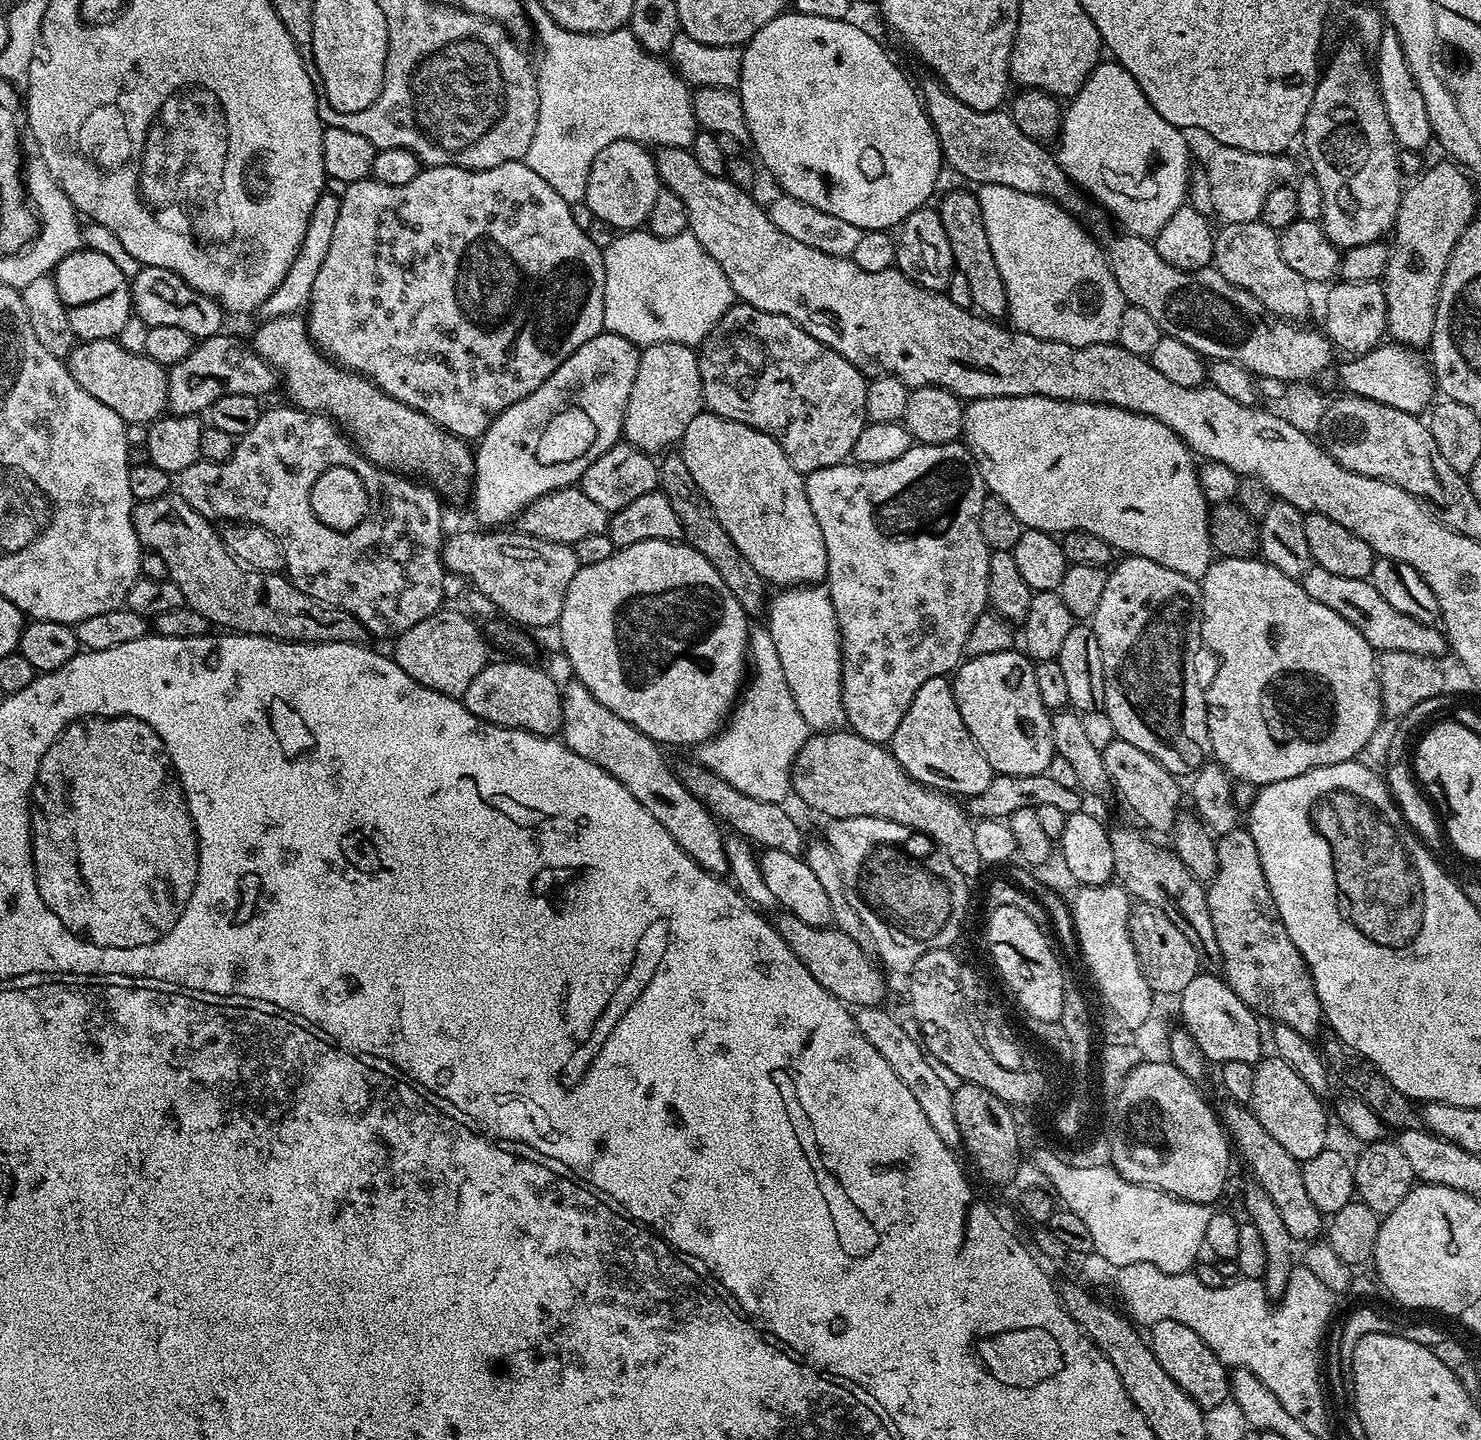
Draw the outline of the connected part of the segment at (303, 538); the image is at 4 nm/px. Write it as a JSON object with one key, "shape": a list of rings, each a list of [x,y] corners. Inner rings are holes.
{"shape":[[[265,407],[254,430],[235,441],[230,458],[222,462],[201,458],[194,466],[186,466],[186,470],[178,473],[179,496],[207,520],[257,524],[274,534],[284,551],[284,567],[292,585],[310,594],[310,598],[345,608],[373,637],[398,637],[410,630],[410,626],[422,622],[422,618],[430,618],[430,614],[441,611],[446,577],[442,555],[446,531],[440,493],[427,482],[379,468],[367,460],[332,417],[283,407]],[[338,466],[352,468],[374,501],[365,519],[349,532],[330,529],[320,522],[310,504],[311,487],[318,476],[327,468]]]}

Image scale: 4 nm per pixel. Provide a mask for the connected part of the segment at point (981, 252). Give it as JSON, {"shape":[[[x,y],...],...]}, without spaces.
{"shape":[[[948,192],[938,203],[942,227],[950,238],[950,254],[954,254],[956,270],[966,274],[970,286],[972,308],[979,315],[1000,318],[1007,313],[1008,299],[1002,274],[998,274],[998,262],[994,262],[994,250],[990,250],[990,238],[986,238],[986,222],[982,222],[982,206],[979,195],[968,192]]]}

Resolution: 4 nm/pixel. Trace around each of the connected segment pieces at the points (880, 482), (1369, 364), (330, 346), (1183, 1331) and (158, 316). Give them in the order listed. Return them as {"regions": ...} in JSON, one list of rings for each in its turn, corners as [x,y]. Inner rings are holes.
{"regions":[[[[963,442],[951,444],[916,444],[902,458],[894,458],[894,462],[885,464],[857,464],[845,462],[838,466],[826,466],[822,470],[814,470],[804,476],[806,498],[810,498],[810,510],[814,510],[814,518],[818,518],[818,526],[822,529],[822,542],[826,542],[826,558],[828,574],[826,587],[828,597],[832,600],[834,614],[838,618],[840,631],[840,653],[842,654],[842,706],[847,727],[875,744],[887,745],[891,741],[894,730],[898,730],[898,722],[910,710],[910,702],[914,694],[918,694],[918,686],[935,676],[948,676],[955,673],[965,659],[964,647],[966,638],[970,638],[970,630],[974,630],[974,622],[989,607],[988,575],[990,574],[990,549],[982,538],[980,515],[984,509],[986,489],[984,479],[978,470],[975,458],[970,454],[968,445]]],[[[1386,342],[1360,357],[1346,360],[1338,370],[1338,382],[1349,395],[1370,398],[1379,404],[1419,415],[1431,405],[1436,394],[1435,377],[1427,359],[1417,349]]],[[[523,160],[502,162],[502,166],[490,166],[486,170],[470,170],[469,168],[459,168],[458,166],[438,166],[437,168],[428,166],[421,170],[410,182],[406,182],[406,186],[386,186],[382,182],[371,178],[359,180],[349,184],[346,194],[340,197],[340,202],[341,209],[338,212],[338,220],[334,225],[334,234],[331,235],[330,250],[327,251],[326,258],[323,259],[322,266],[319,267],[318,274],[315,275],[314,286],[310,293],[309,305],[312,313],[309,314],[308,312],[306,316],[309,336],[315,342],[316,347],[333,364],[339,364],[341,368],[346,368],[349,372],[358,372],[362,376],[367,376],[383,392],[390,394],[390,398],[394,398],[422,414],[426,414],[441,428],[451,432],[454,436],[460,437],[465,442],[472,442],[483,436],[485,430],[492,425],[492,420],[499,412],[514,406],[514,402],[526,398],[526,394],[538,390],[538,386],[542,386],[542,382],[546,382],[546,378],[550,378],[550,374],[554,374],[554,370],[558,370],[558,366],[562,366],[562,362],[566,362],[566,358],[570,358],[570,354],[574,354],[574,350],[578,350],[578,346],[590,342],[590,338],[594,338],[599,332],[604,331],[606,270],[604,269],[603,251],[598,246],[594,246],[585,228],[574,223],[572,205],[565,202],[562,194],[558,194],[558,190],[553,190],[544,179],[538,178],[538,174],[534,174],[534,170],[530,170],[530,166],[525,164]]],[[[1158,1322],[1151,1325],[1150,1347],[1154,1358],[1158,1358],[1158,1366],[1194,1398],[1194,1402],[1202,1409],[1210,1409],[1227,1401],[1230,1396],[1230,1372],[1219,1358],[1190,1330],[1187,1326],[1182,1326],[1182,1322]]],[[[141,267],[137,276],[131,277],[132,310],[135,316],[142,318],[149,328],[154,326],[178,326],[186,330],[193,338],[215,336],[226,319],[226,313],[217,300],[203,296],[191,288],[178,274],[165,268]]]]}

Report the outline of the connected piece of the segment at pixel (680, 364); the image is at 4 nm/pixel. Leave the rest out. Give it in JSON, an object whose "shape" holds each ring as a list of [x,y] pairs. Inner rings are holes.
{"shape":[[[678,342],[647,345],[641,351],[634,390],[626,404],[623,439],[649,454],[664,454],[679,445],[686,426],[704,408],[700,357],[695,347]],[[672,444],[672,445],[671,445]]]}

